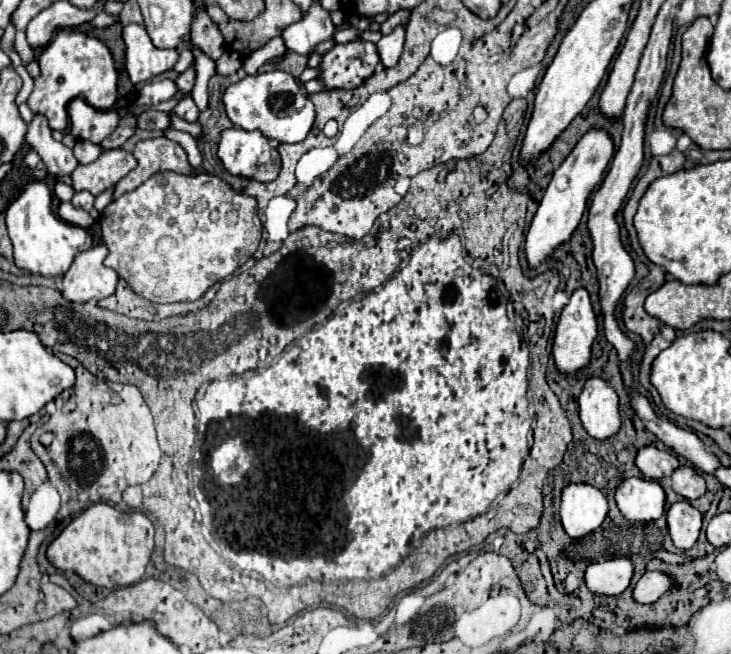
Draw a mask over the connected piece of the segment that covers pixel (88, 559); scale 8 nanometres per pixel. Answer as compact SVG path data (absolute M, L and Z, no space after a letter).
M95 503L79 513L49 545L47 559L61 571L73 571L87 583L115 589L137 583L153 553L153 525L139 511L117 511L107 503Z

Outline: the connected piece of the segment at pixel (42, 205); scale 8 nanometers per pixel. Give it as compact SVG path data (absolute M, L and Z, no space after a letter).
M33 181L9 205L9 209L5 211L5 219L7 219L9 237L13 243L15 265L35 275L61 277L67 273L75 255L93 245L93 239L85 229L79 229L77 225L71 225L55 217L51 201L53 201L51 189L41 181Z

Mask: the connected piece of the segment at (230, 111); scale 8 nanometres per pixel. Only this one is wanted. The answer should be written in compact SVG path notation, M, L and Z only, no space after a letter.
M273 69L259 75L247 75L239 83L227 87L223 95L227 117L235 127L245 131L261 131L269 139L277 139L279 143L299 143L307 137L315 121L315 109L303 89L297 85L295 77Z

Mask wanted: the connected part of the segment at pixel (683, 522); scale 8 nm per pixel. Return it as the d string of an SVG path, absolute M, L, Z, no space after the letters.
M677 501L667 511L667 527L677 549L691 549L701 531L701 513L687 501Z

